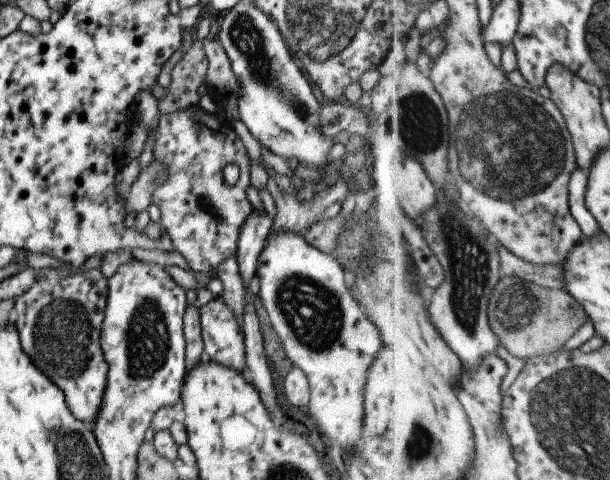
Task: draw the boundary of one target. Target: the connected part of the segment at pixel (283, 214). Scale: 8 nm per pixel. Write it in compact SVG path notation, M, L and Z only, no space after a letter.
M277 173L273 178L269 177L265 186L279 210L273 219L272 230L275 232L303 234L315 222L337 216L349 188L340 178L332 186L328 185L327 190L318 192L311 202L299 202L293 192L286 193L279 188L278 177Z

